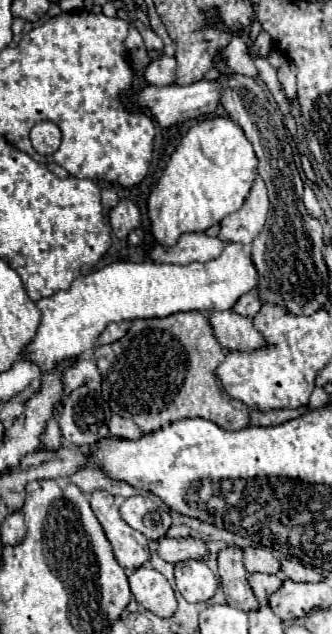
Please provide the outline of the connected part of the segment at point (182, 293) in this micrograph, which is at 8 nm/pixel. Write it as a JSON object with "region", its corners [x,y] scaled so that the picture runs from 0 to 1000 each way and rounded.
{"region":[[[696,382],[666,397],[660,407],[630,410],[617,416],[575,413],[563,420],[533,420],[533,416],[467,416],[467,413],[413,413],[413,416],[340,413],[286,426],[280,432],[232,438],[208,457],[184,457],[111,476],[111,486],[123,492],[123,514],[105,527],[105,536],[81,546],[75,562],[111,571],[123,577],[123,587],[142,587],[202,565],[238,565],[256,555],[268,555],[280,549],[280,539],[298,533],[298,527],[316,521],[328,508],[413,505],[413,502],[491,502],[527,492],[569,492],[569,489],[605,489],[605,492],[690,489],[720,467],[768,454],[774,454],[774,426],[756,416],[750,401],[738,397],[738,388],[714,382]]]}

